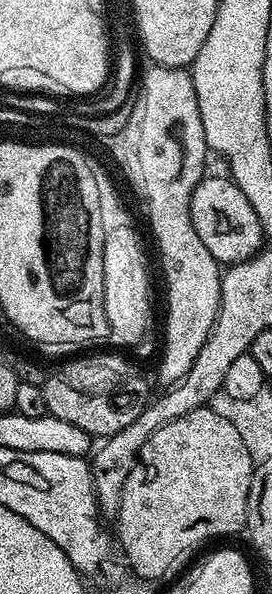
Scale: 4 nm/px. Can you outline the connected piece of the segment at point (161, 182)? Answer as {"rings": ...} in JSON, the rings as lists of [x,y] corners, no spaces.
{"rings":[[[152,64],[151,69],[142,70],[141,80],[134,94],[132,115],[128,127],[131,131],[143,131],[141,147],[137,155],[141,157],[143,169],[129,178],[135,192],[143,196],[147,204],[147,217],[151,220],[151,233],[155,236],[155,245],[159,248],[159,257],[163,260],[163,277],[167,280],[167,330],[163,333],[163,358],[159,361],[159,377],[164,386],[178,385],[183,376],[193,367],[205,339],[209,339],[213,323],[217,319],[219,300],[221,299],[221,266],[209,255],[209,247],[201,243],[197,231],[193,231],[191,218],[191,196],[197,183],[204,178],[206,159],[209,154],[205,127],[201,127],[201,111],[197,107],[197,91],[193,79],[186,68],[167,69],[164,65]]]}

